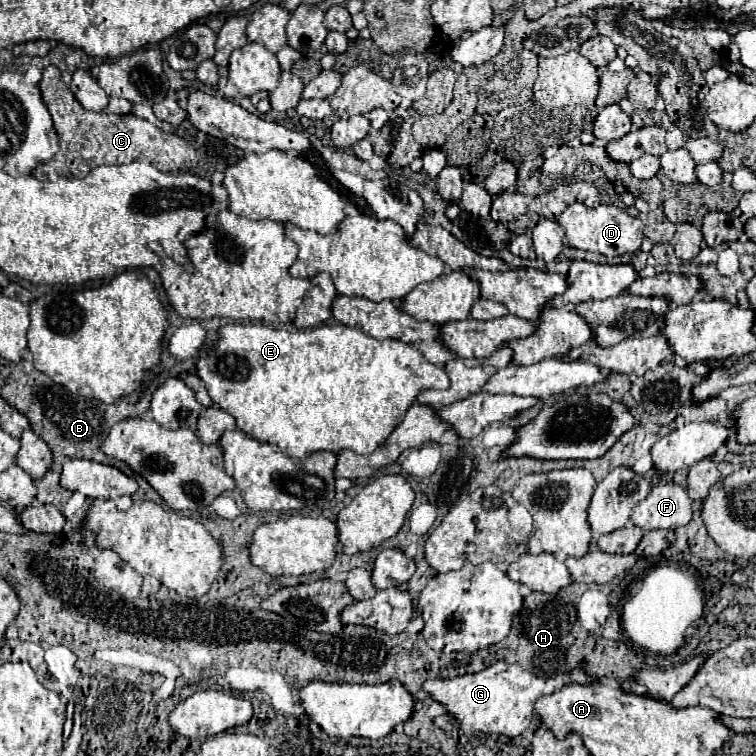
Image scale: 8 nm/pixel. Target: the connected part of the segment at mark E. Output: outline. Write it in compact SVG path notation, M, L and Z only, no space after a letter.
M338 322L324 324L324 326L318 326L312 330L296 330L296 332L268 328L264 324L226 324L218 330L218 334L220 334L220 340L216 344L216 350L206 354L204 358L200 358L196 364L198 376L206 384L206 390L210 394L212 402L236 418L238 430L242 430L244 434L248 434L250 438L254 438L258 442L276 444L282 452L286 452L288 456L292 456L296 460L306 460L306 456L320 452L320 450L328 450L334 454L338 454L340 450L354 450L362 456L370 456L370 452L374 452L374 448L378 448L378 444L382 444L382 440L386 440L386 436L390 436L390 432L394 430L394 424L398 424L398 420L402 420L402 416L406 414L406 408L410 408L410 404L416 402L416 398L422 390L428 390L428 388L442 390L442 388L450 386L446 370L430 364L414 346L404 344L400 340L376 340L372 336L366 336L366 332L362 332L360 328L344 326Z

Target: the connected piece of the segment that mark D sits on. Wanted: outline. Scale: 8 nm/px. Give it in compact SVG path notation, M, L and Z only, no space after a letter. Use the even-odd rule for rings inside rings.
M582 202L570 204L558 218L558 224L564 228L564 244L580 250L600 252L604 256L620 256L626 252L634 252L640 248L642 240L642 220L630 216L626 210L614 204L600 204L596 208L588 208Z

